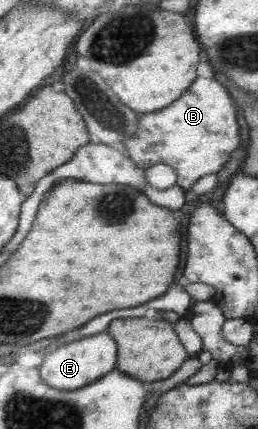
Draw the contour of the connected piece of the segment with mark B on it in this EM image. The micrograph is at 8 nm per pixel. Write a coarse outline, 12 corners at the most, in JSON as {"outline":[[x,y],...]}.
{"outline":[[198,77],[177,103],[141,115],[123,145],[179,187],[225,169],[241,145],[234,100]]}

